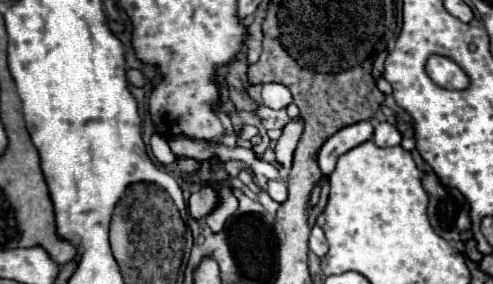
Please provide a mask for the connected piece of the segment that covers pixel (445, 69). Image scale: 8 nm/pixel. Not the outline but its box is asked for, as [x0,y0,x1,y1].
[427,55,469,89]

